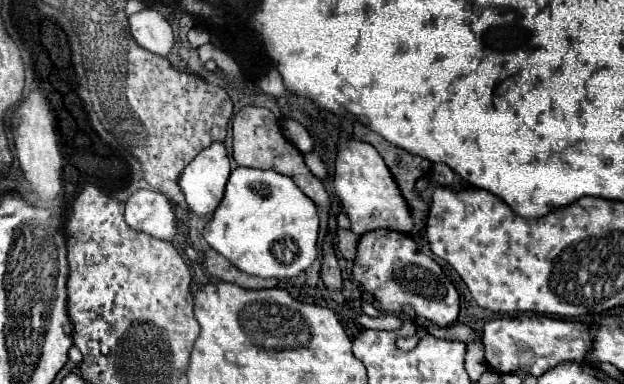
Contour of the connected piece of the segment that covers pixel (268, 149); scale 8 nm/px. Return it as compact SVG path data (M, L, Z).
M247 106L237 112L237 116L233 120L233 160L239 166L271 168L279 174L293 178L293 182L301 188L301 192L305 196L309 196L317 206L323 206L325 210L329 210L329 194L327 194L323 182L309 172L309 168L303 162L301 152L283 136L281 124L271 110Z

